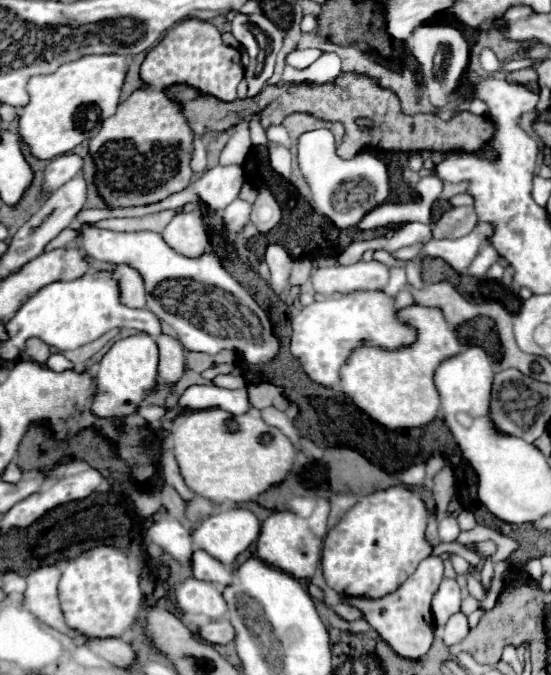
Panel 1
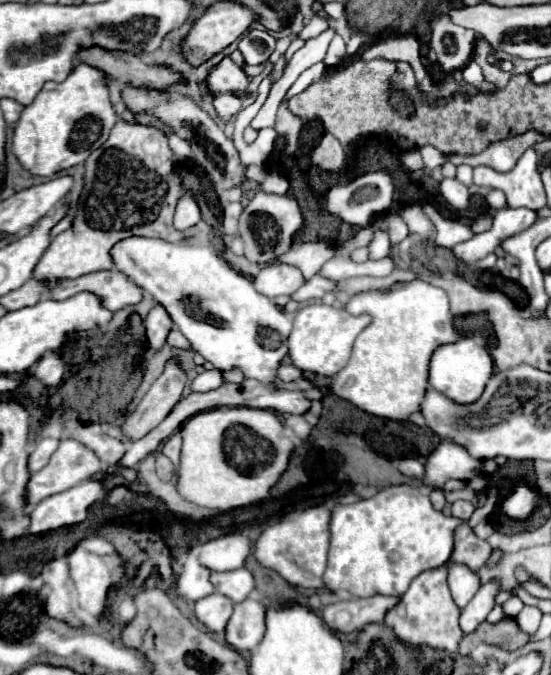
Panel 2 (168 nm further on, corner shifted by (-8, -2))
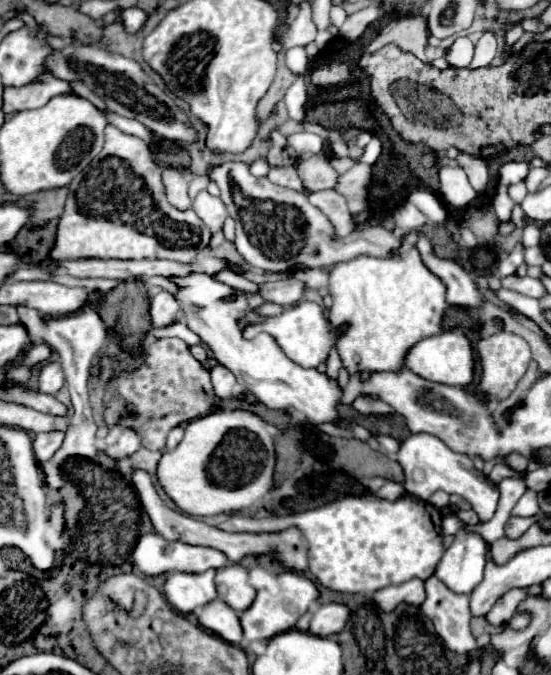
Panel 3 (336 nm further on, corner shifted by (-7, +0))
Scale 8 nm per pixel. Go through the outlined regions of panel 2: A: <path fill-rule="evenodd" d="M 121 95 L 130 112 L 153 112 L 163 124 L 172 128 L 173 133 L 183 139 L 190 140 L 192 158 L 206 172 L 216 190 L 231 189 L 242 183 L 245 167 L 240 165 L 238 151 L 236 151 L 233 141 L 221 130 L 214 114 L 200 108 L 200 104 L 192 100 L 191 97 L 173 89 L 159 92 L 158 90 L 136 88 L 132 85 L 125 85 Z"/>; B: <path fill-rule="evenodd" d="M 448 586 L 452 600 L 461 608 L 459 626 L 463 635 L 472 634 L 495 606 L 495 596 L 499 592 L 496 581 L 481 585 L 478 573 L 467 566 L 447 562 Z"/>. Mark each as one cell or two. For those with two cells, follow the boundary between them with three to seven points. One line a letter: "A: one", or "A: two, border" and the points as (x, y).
A: one
B: two, border (480, 584), (479, 588), (462, 609)

